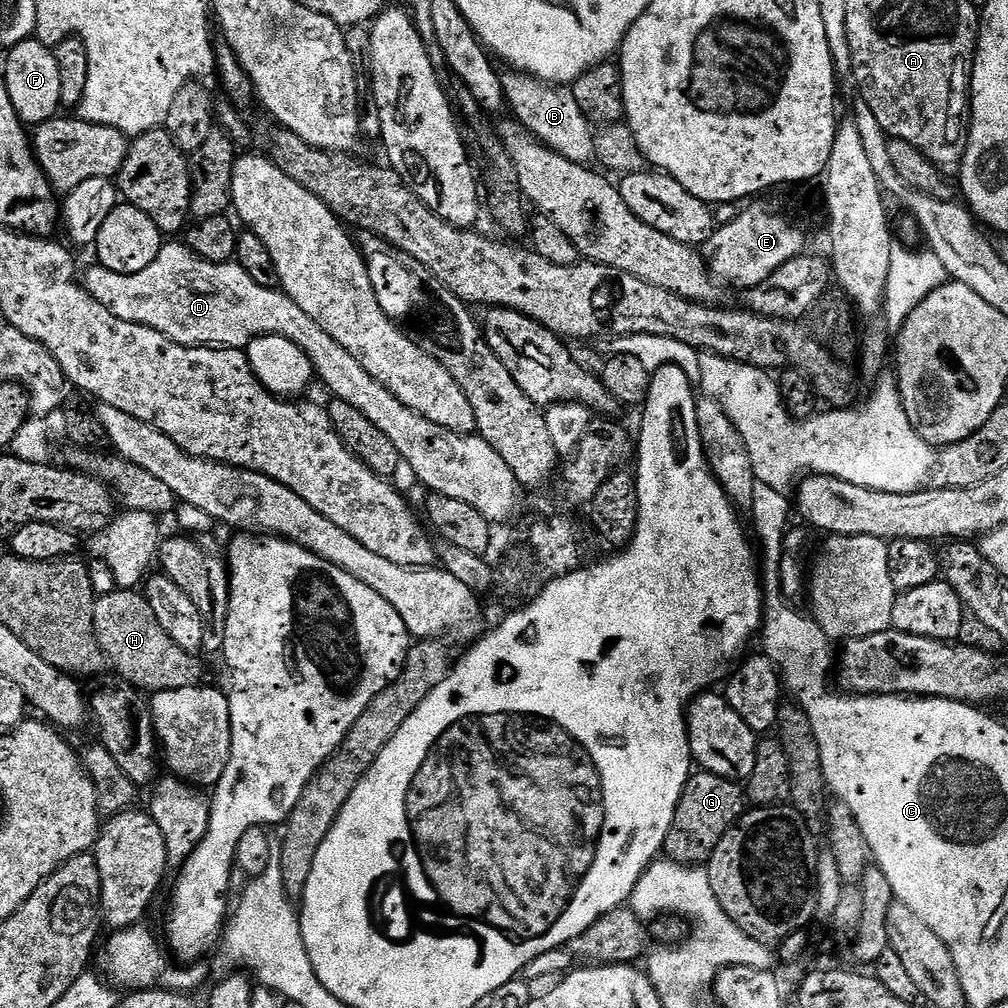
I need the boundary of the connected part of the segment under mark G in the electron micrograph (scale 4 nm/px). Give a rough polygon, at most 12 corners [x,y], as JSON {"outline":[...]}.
{"outline":[[689,776],[663,855],[700,866],[746,811],[745,789]]}

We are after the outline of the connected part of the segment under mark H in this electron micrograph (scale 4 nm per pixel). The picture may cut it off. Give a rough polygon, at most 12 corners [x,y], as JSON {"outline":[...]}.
{"outline":[[140,590],[99,597],[94,630],[121,681],[144,694],[205,678]]}

